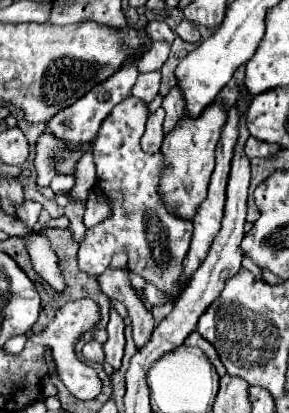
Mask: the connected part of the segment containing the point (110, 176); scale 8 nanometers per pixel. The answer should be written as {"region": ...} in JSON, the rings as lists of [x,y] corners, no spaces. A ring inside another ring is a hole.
{"region":[[[129,96],[111,110],[111,116],[107,116],[93,140],[97,166],[95,186],[107,194],[113,212],[107,220],[87,230],[79,246],[79,268],[99,276],[117,250],[127,250],[129,270],[143,276],[145,282],[151,282],[175,302],[189,284],[187,276],[183,276],[183,258],[189,252],[193,224],[171,216],[171,212],[159,204],[159,196],[155,196],[155,184],[159,184],[159,152],[147,156],[139,146],[145,122],[147,104]]]}

